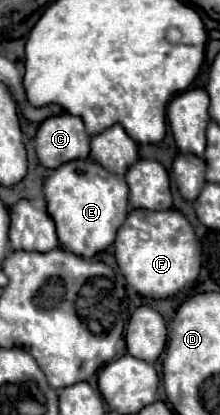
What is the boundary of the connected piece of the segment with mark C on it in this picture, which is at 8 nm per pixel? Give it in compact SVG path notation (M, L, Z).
M60 114L40 124L34 146L42 166L58 168L68 160L84 160L90 154L90 136L80 118Z

